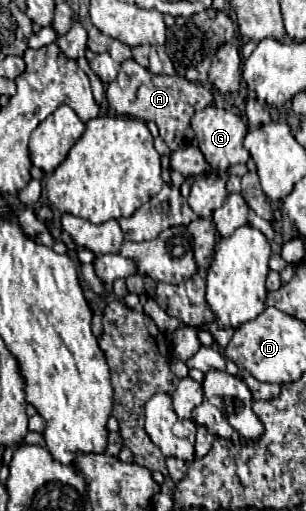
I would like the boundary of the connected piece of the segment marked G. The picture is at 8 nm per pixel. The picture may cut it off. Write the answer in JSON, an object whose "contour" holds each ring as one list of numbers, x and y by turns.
{"contour":[[206,106,204,110,198,110,192,116,192,128,196,132,196,144,212,168,226,170,232,164,246,164,246,160,250,158,248,150,242,146,242,140,246,136,246,124,242,122,240,116,226,112,222,108]]}

